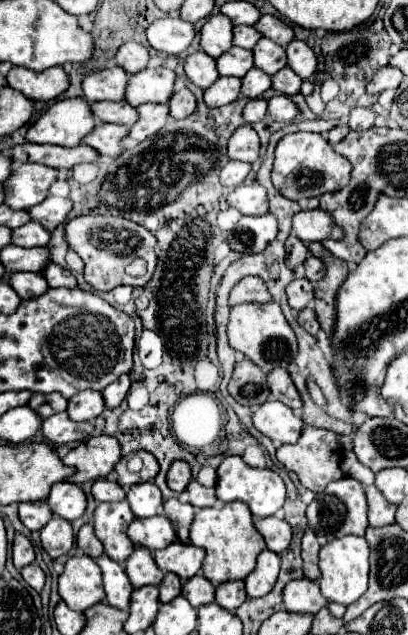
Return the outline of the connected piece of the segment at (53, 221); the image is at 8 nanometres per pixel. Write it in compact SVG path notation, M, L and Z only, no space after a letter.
M48 196L44 202L40 202L40 206L32 206L32 210L28 210L28 214L34 222L40 222L46 230L52 232L58 224L64 222L70 208L72 208L72 202L68 198Z

